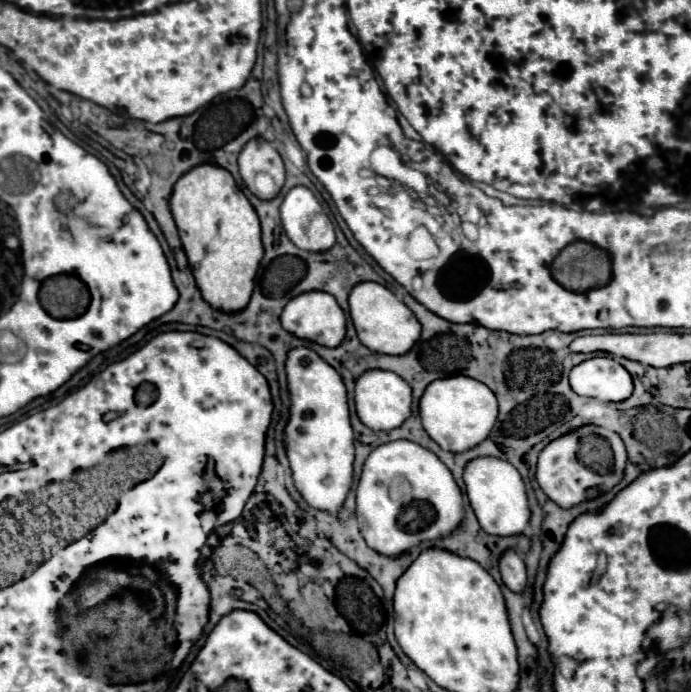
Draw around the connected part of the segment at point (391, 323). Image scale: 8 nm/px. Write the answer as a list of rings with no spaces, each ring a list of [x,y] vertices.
[[[359,282],[351,290],[349,312],[359,340],[373,352],[401,356],[413,348],[417,338],[421,338],[421,324],[415,318],[415,314],[401,300],[397,300],[393,292],[389,292],[385,286],[377,282]]]

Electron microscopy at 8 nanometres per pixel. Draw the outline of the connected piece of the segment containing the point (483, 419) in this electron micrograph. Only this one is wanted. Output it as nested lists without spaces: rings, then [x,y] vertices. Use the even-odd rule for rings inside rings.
[[[451,376],[431,382],[421,398],[419,408],[425,432],[449,452],[465,452],[481,444],[491,434],[499,410],[495,394],[483,382],[465,376]]]

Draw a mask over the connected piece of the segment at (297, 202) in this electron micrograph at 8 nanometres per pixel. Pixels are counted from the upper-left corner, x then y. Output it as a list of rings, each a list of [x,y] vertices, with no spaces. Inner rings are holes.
[[[305,186],[289,190],[281,204],[281,222],[289,240],[309,252],[325,252],[335,244],[335,228],[313,192]]]

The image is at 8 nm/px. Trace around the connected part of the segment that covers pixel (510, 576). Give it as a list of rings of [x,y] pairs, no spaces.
[[[507,550],[499,560],[499,570],[501,570],[503,582],[509,590],[513,590],[513,592],[523,592],[525,590],[527,572],[525,572],[523,558],[519,554],[515,554],[513,550]]]

